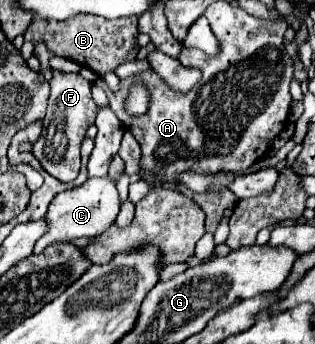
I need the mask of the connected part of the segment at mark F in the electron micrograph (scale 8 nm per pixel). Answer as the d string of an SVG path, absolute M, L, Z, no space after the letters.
M54 69L50 79L50 99L48 111L42 119L44 127L40 139L34 145L24 145L26 151L32 151L42 167L56 177L58 181L74 181L80 171L80 143L90 125L94 125L98 115L98 107L92 99L92 83L84 79L80 73L64 73Z

